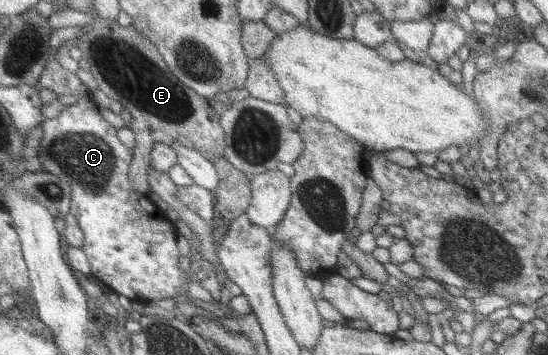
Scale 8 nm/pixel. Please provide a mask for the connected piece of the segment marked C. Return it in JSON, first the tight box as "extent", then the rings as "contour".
{"extent":[38,97,204,305],"contour":[[[77,97],[76,103],[63,105],[57,118],[45,119],[41,129],[43,138],[39,143],[38,153],[41,167],[46,173],[58,176],[72,190],[70,215],[75,217],[77,226],[83,233],[82,250],[89,261],[90,275],[103,282],[111,292],[125,296],[135,305],[156,299],[170,299],[180,295],[179,293],[187,296],[189,283],[195,279],[200,282],[204,278],[200,272],[195,275],[179,267],[182,256],[177,249],[176,228],[164,214],[159,213],[159,209],[147,196],[139,196],[131,188],[128,172],[133,150],[120,142],[117,128],[99,114],[94,99]]]}

